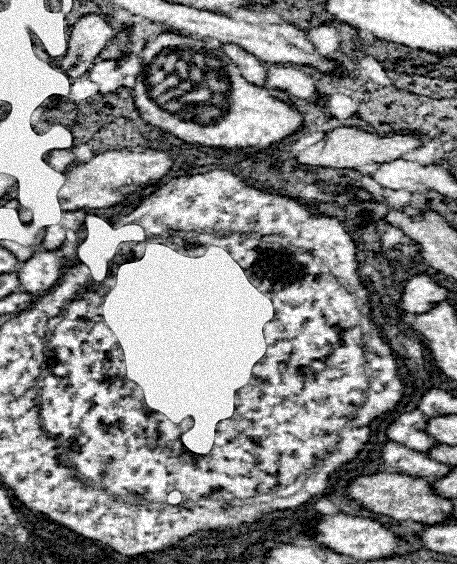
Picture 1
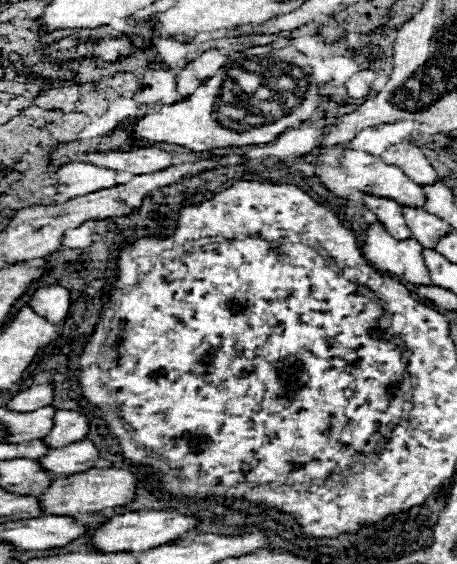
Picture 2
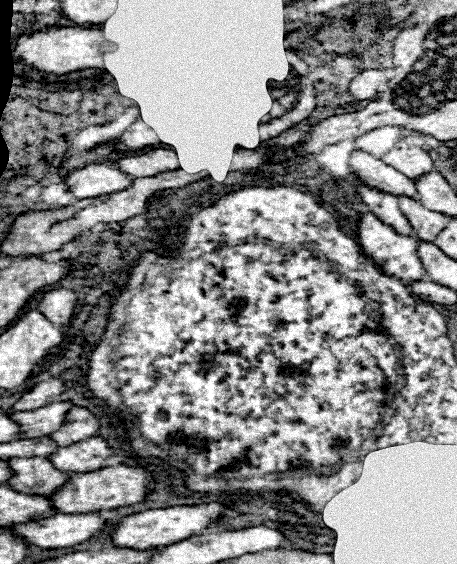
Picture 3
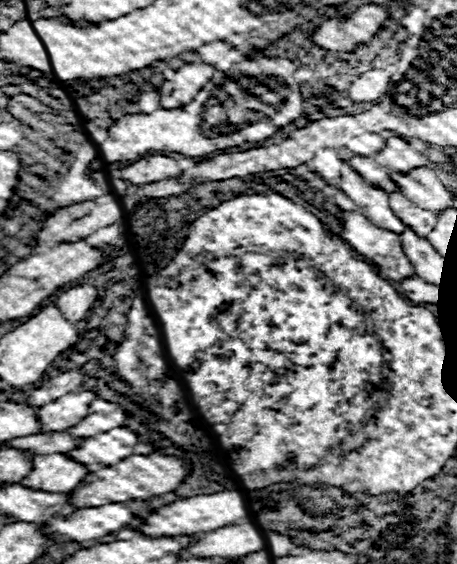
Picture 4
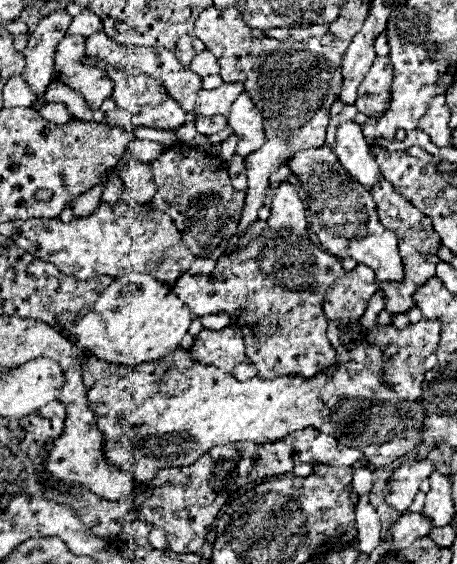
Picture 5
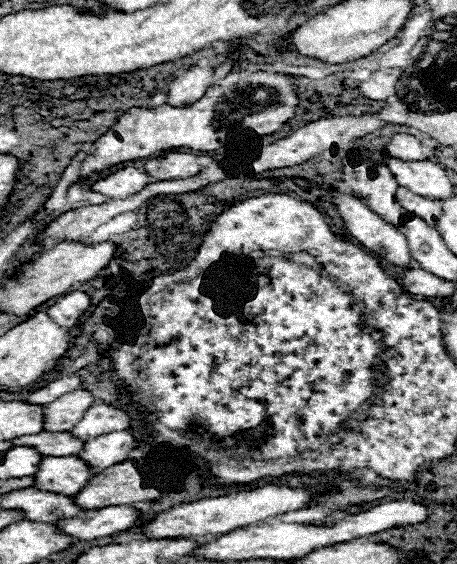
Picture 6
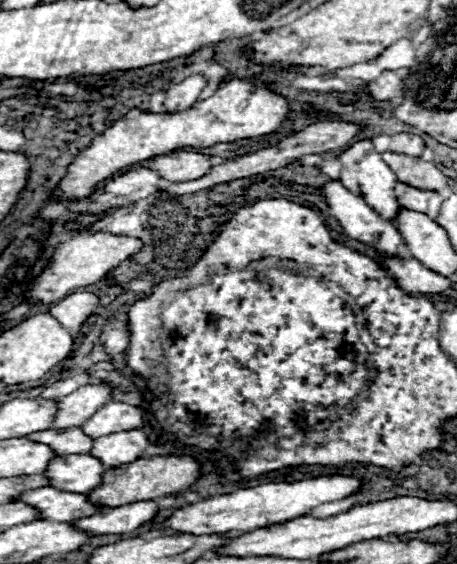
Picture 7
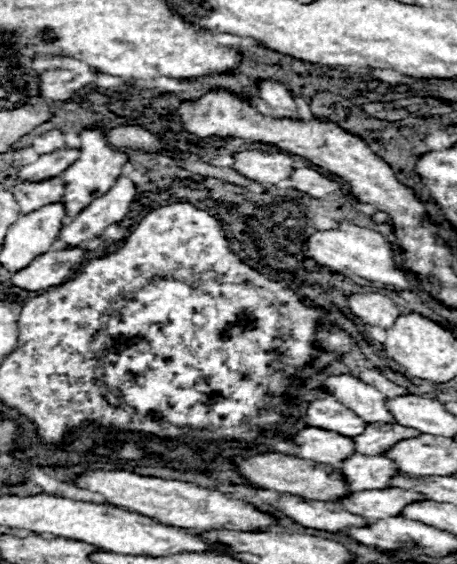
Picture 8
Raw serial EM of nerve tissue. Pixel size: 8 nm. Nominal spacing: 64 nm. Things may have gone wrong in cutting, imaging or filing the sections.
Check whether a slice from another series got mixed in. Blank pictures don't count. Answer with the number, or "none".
5

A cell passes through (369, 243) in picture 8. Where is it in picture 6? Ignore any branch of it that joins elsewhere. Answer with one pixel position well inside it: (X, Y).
(52, 275)

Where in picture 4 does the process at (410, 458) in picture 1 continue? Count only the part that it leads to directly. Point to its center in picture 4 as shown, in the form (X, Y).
(112, 447)

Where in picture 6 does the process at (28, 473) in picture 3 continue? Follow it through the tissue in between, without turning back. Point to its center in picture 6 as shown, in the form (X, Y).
(68, 475)

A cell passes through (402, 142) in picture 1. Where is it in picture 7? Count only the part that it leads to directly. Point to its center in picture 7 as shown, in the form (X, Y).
(179, 166)

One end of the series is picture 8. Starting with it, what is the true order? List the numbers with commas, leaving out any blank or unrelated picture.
8, 7, 6, 4, 3, 2, 1

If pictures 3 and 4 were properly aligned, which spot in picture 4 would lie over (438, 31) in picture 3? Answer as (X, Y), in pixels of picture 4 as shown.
(435, 32)

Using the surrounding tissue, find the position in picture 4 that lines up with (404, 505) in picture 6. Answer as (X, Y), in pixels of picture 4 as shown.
(397, 508)

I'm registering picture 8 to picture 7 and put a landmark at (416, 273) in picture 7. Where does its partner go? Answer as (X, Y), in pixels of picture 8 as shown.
(40, 273)

